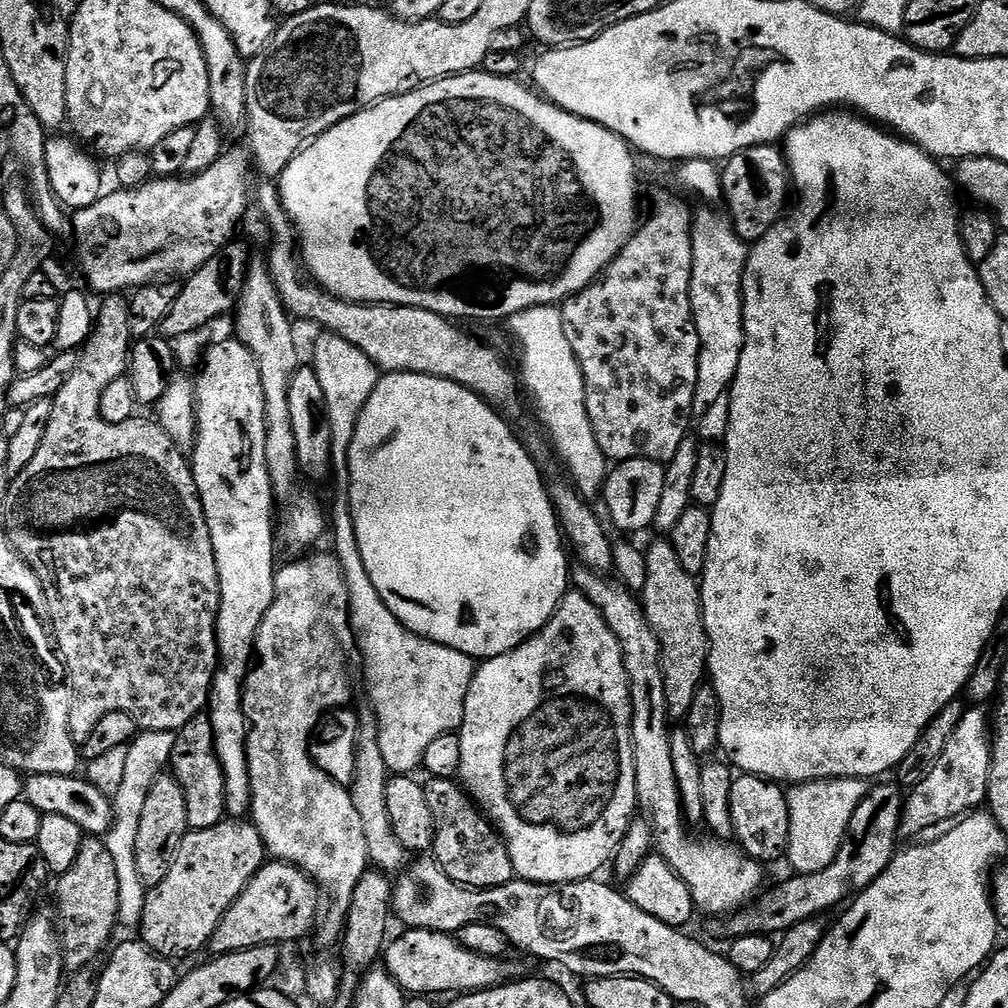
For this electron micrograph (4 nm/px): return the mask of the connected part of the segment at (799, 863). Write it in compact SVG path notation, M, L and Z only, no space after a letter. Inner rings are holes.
M809 780L807 784L793 784L787 789L788 809L790 810L790 842L788 843L787 863L792 863L791 871L796 874L814 874L826 870L838 854L845 834L848 833L850 818L870 790L862 780Z

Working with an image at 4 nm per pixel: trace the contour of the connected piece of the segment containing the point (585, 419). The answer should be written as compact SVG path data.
M555 304L536 306L509 316L506 327L520 347L519 371L522 373L527 395L529 392L536 399L542 419L548 420L552 416L550 440L555 451L564 455L564 464L569 472L567 475L575 486L576 493L583 500L599 501L604 495L604 484L608 481L610 461L602 446L598 446L598 438L594 438L594 426L590 426L584 375L570 346L570 338L566 338L563 311Z

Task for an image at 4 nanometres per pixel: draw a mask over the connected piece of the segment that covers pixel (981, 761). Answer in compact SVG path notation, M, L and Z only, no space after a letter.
M984 706L965 707L954 734L950 734L950 742L946 742L946 750L942 750L938 762L934 762L930 774L926 774L926 778L922 778L922 782L915 784L907 793L904 810L900 813L899 835L920 838L931 828L939 829L979 809L988 798L991 765L989 709Z

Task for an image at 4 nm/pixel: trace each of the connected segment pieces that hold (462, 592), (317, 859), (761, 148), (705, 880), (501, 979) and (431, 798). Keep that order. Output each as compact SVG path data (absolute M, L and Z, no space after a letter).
M390 372L381 375L374 386L358 418L357 430L349 450L349 498L354 534L358 538L358 551L362 553L366 574L370 574L370 582L374 582L374 590L382 594L384 605L411 632L435 644L458 650L477 662L506 654L542 631L556 613L560 599L564 597L564 580L566 584L566 573L569 571L568 560L564 557L566 541L560 531L560 521L556 518L552 499L548 496L545 477L540 477L541 469L524 448L524 440L516 437L507 423L511 424L491 404L460 384L426 374Z
M331 551L320 552L317 556L308 556L305 560L298 560L294 564L288 564L276 573L276 593L274 602L270 602L270 608L262 618L262 626L256 635L254 649L254 663L249 667L248 674L244 678L244 717L248 720L248 774L250 776L250 790L252 791L252 806L250 819L255 824L258 834L262 838L267 855L273 861L293 864L295 868L301 868L311 880L332 899L332 905L327 905L322 919L318 924L320 940L324 944L332 944L341 939L345 923L348 919L348 907L354 894L354 886L358 886L358 878L362 878L364 872L369 871L370 861L366 850L366 833L362 830L362 821L358 810L354 810L352 793L345 785L334 782L312 760L310 745L314 740L314 733L320 727L325 715L343 709L352 700L352 684L348 681L348 663L354 656L354 637L352 625L348 618L348 591L346 590L346 578L342 572L342 566L338 558Z
M759 144L723 161L720 187L723 203L728 203L726 212L732 228L742 239L755 242L761 240L785 215L789 207L788 188L790 192L793 182L783 151L770 144Z
M580 566L577 569L577 572L574 573L575 571L573 571L570 576L571 583L572 580L576 583L573 584L575 591L580 592L586 598L590 598L590 602L594 602L594 606L598 606L606 626L610 626L610 630L614 630L614 638L618 638L618 646L622 646L622 662L626 666L628 689L632 695L632 747L636 750L636 799L639 811L642 813L643 819L648 821L652 831L652 843L655 851L675 870L678 878L682 878L682 882L686 882L686 886L696 903L697 913L703 914L705 912L708 916L727 917L745 907L765 887L765 869L760 861L753 860L739 847L733 846L731 843L728 845L728 842L723 839L699 840L698 837L691 836L688 833L690 828L684 819L677 783L674 782L674 761L670 759L670 742L668 741L670 717L666 706L666 686L664 685L664 671L660 665L658 638L654 634L650 622L644 617L641 601L624 585L607 575L594 572L590 568Z
M410 928L401 933L396 941L393 939L385 947L382 967L396 979L405 994L437 998L436 996L442 995L443 992L485 992L488 988L509 983L517 975L514 961L498 956L474 954L474 950L466 950L466 946L462 946L455 935L447 932Z
M429 779L424 784L424 793L434 814L434 842L430 852L454 883L463 888L497 888L513 880L516 871L503 836L455 779Z

